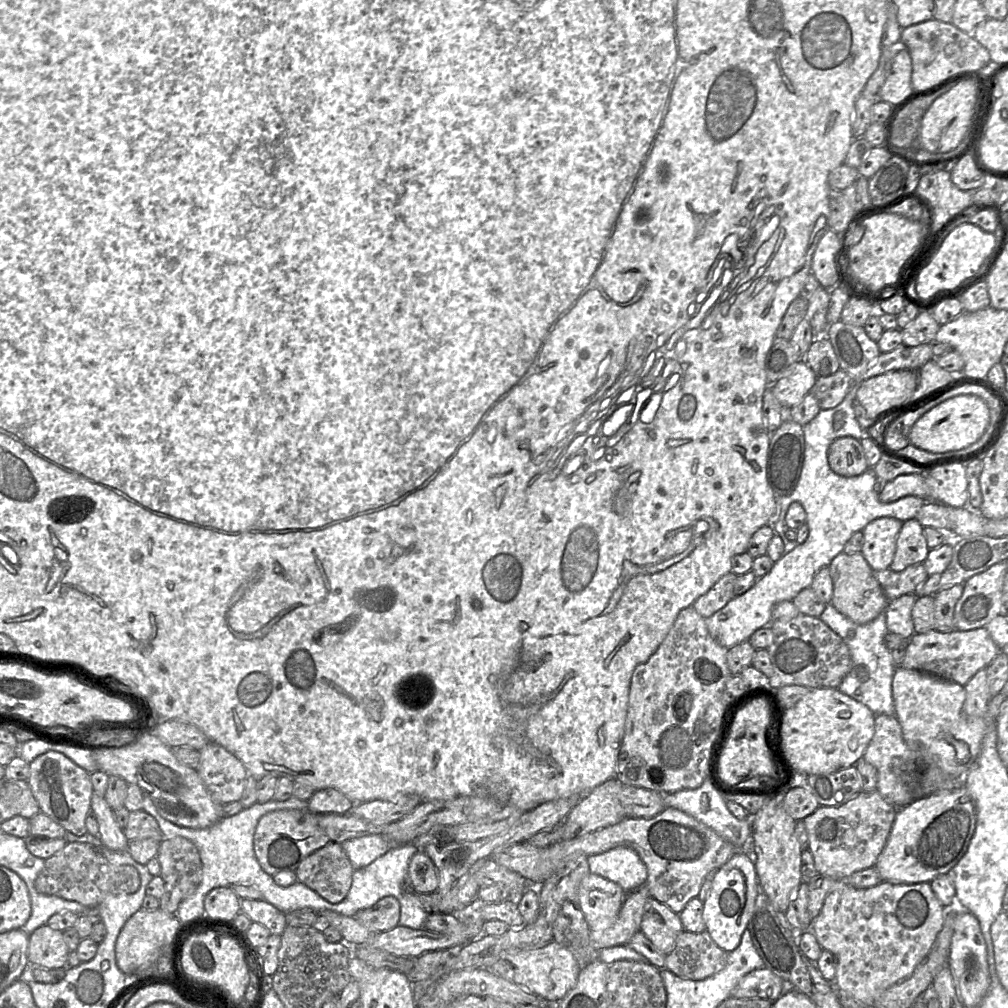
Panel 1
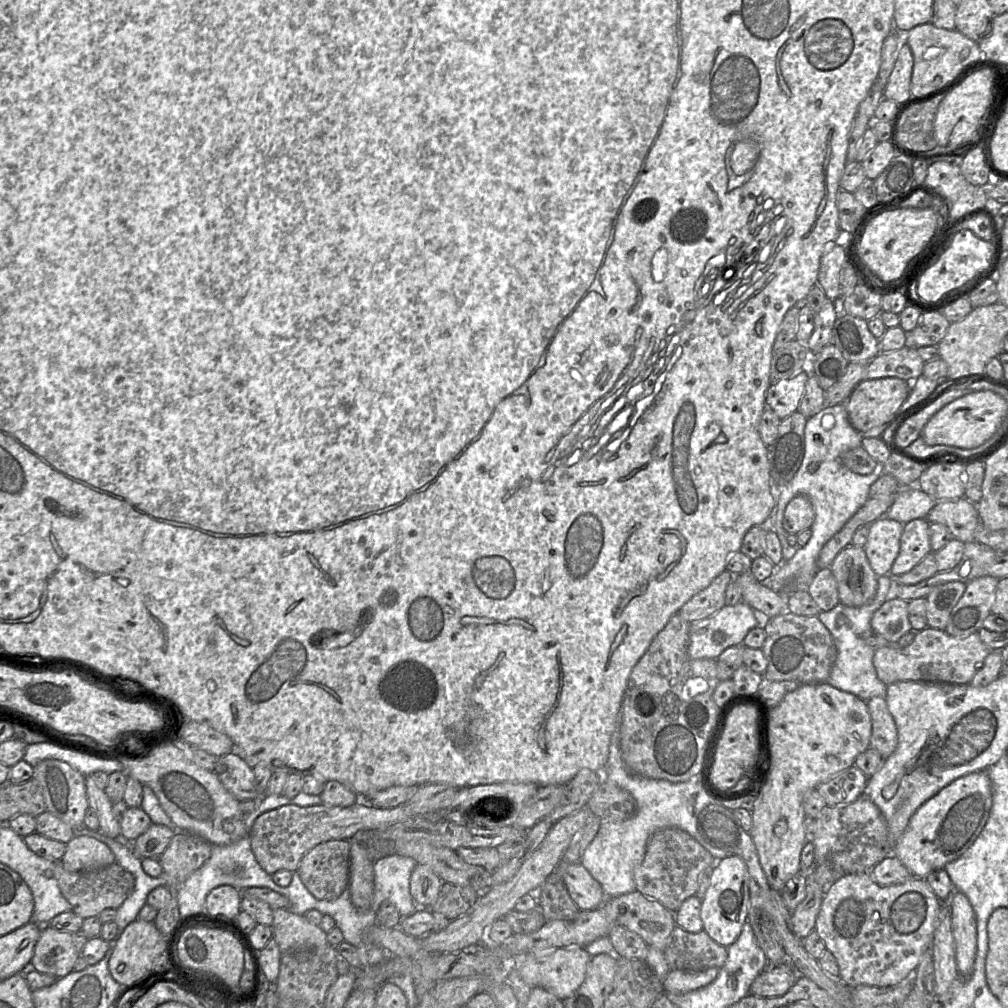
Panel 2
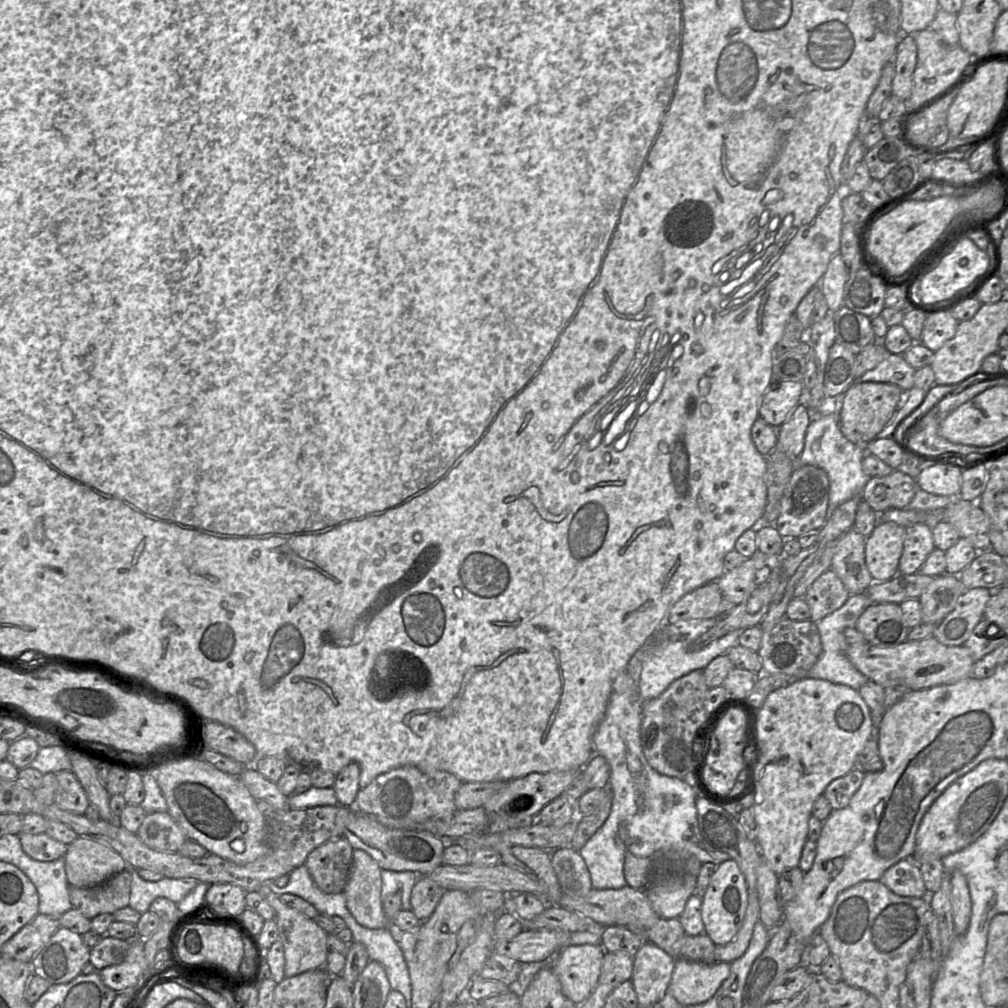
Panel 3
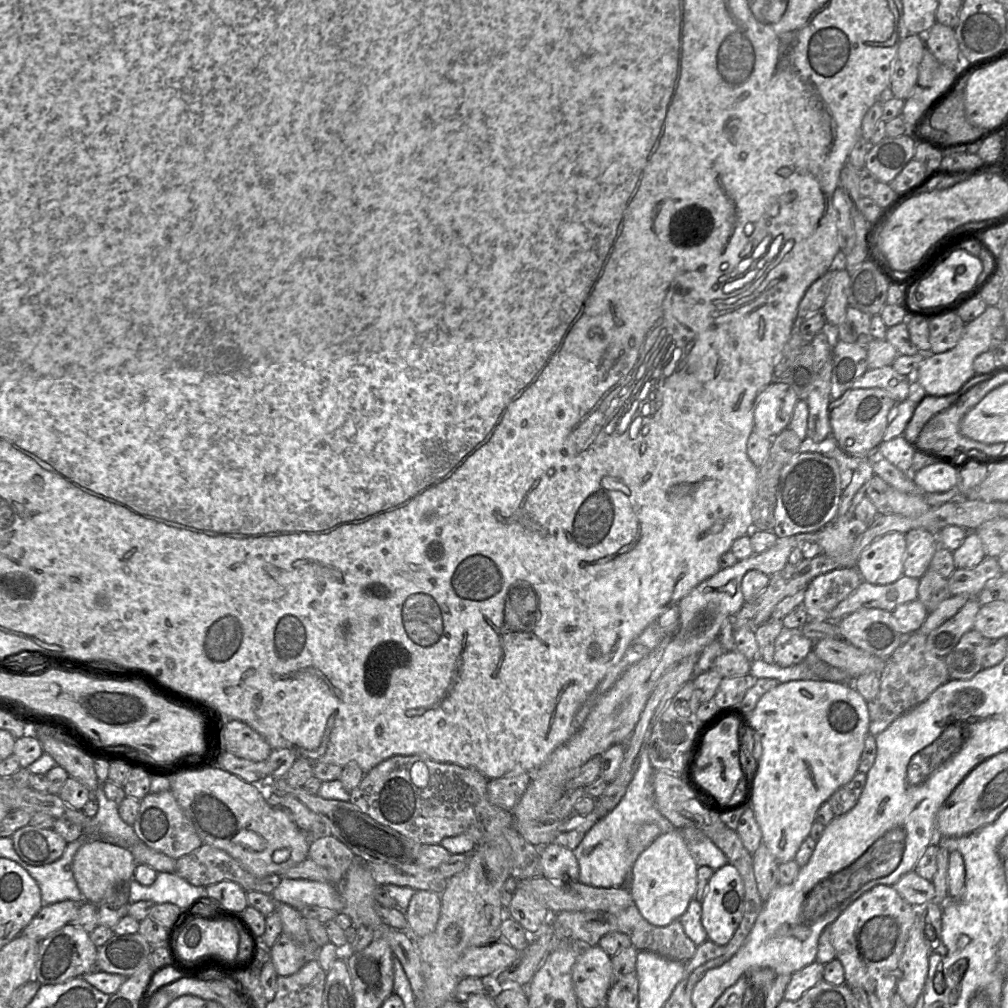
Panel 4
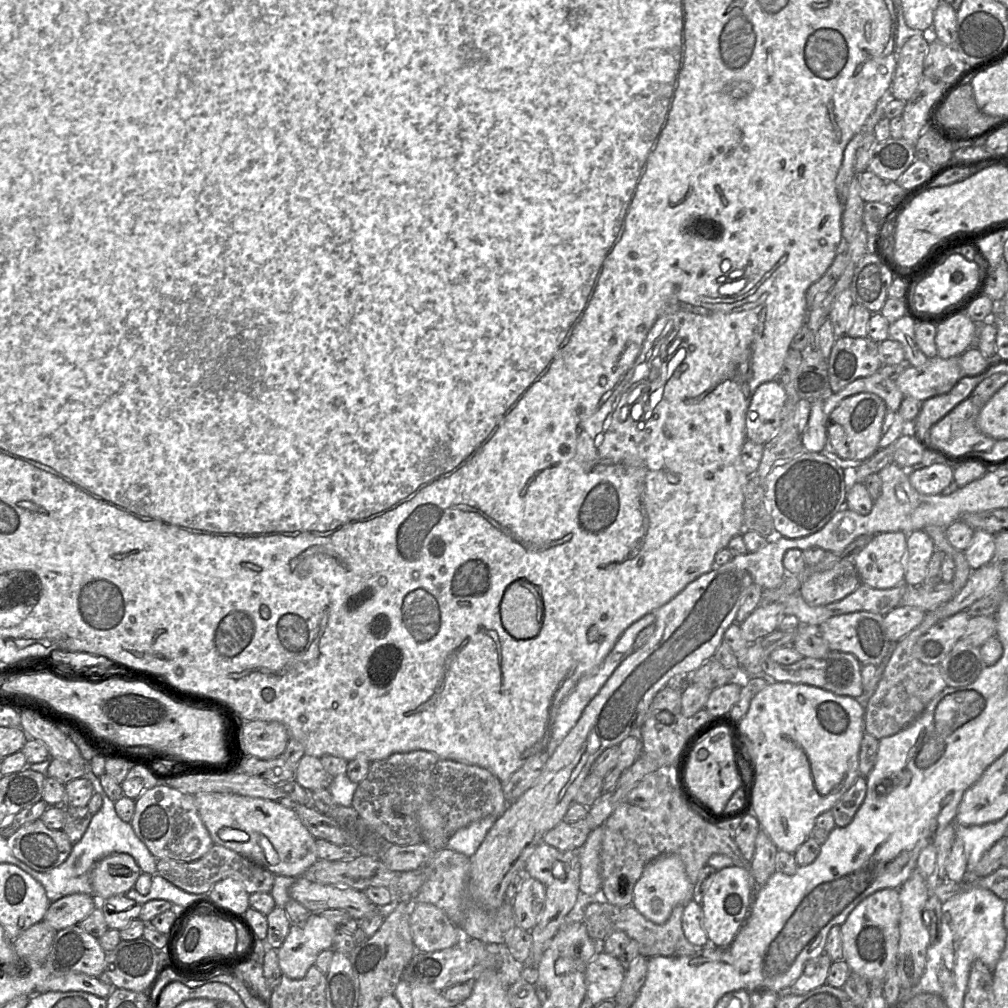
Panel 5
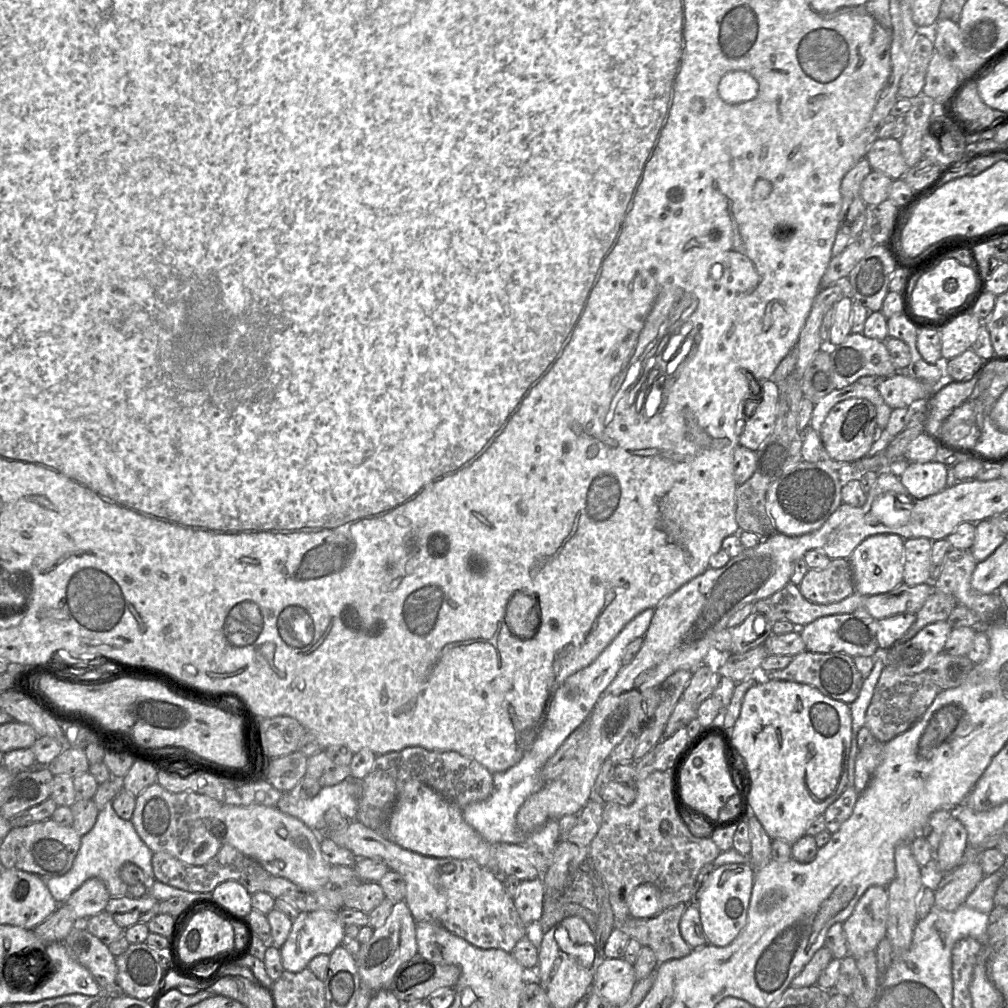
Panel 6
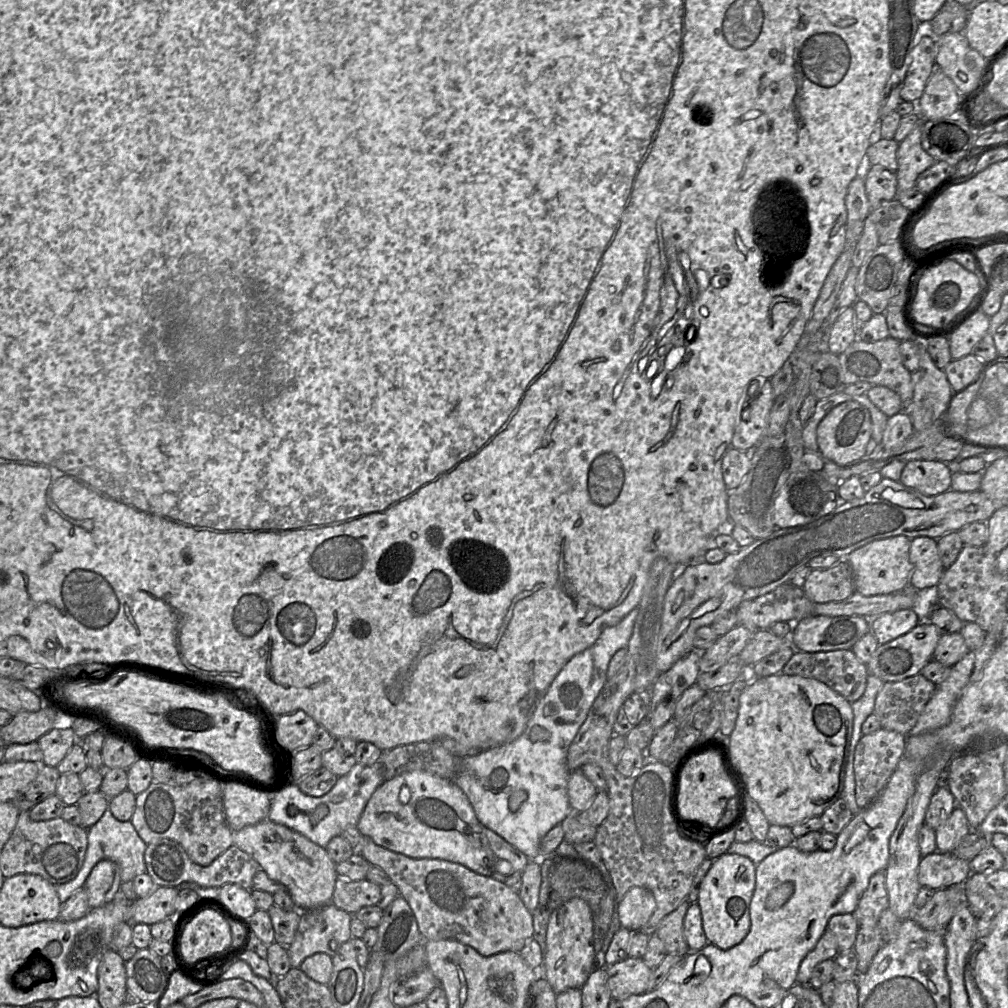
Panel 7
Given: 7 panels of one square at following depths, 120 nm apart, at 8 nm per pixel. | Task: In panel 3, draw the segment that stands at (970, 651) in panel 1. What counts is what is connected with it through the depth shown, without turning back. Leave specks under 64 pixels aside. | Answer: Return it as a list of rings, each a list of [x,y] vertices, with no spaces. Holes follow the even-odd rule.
[[[932,635],[921,640],[905,641],[893,647],[873,646],[869,643],[848,645],[846,656],[868,680],[883,688],[906,686],[921,690],[942,684],[951,684],[971,674],[975,661],[970,650],[961,646],[945,646]]]

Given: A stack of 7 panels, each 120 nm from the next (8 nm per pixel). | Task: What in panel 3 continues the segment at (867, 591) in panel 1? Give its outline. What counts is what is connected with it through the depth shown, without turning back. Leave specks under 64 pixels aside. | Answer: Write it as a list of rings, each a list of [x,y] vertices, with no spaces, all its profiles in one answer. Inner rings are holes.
[[[853,528],[837,541],[831,569],[850,595],[864,592],[874,581],[865,564],[866,537]]]

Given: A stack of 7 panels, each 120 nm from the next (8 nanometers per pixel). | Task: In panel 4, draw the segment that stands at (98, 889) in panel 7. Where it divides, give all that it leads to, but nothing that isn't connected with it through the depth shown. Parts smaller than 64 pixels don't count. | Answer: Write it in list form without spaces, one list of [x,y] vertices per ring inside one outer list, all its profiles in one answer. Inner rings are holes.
[[[65,900],[43,905],[20,935],[42,941],[51,933],[69,924],[76,917],[81,903]]]

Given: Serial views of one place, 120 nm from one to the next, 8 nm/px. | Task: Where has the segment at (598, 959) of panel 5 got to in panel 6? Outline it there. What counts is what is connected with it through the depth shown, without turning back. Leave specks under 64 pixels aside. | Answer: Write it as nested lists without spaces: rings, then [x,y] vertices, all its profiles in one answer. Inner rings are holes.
[[[603,958],[597,967],[591,991],[611,1005],[618,1005],[628,1000],[637,982],[633,964],[623,958]]]

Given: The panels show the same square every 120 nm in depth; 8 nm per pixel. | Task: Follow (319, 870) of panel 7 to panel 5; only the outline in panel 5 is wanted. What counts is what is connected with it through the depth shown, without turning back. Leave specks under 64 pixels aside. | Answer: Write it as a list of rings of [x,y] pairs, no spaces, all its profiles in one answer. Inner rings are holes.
[[[202,792],[195,794],[194,798],[199,816],[214,844],[237,852],[275,876],[298,878],[318,860],[316,839],[301,823],[294,809],[283,806],[277,801],[232,793]]]

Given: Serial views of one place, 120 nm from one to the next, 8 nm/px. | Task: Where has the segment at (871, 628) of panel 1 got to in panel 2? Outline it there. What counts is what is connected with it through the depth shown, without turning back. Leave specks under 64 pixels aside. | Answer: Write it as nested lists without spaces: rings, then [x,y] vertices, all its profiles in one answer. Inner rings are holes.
[[[889,574],[878,576],[876,595],[869,604],[849,607],[839,602],[831,610],[818,614],[818,619],[829,630],[837,647],[837,657],[826,682],[842,691],[852,693],[864,701],[873,697],[886,699],[887,685],[877,677],[873,666],[875,649],[864,642],[861,634],[872,630],[870,624],[872,615],[892,595],[893,588],[894,580]]]

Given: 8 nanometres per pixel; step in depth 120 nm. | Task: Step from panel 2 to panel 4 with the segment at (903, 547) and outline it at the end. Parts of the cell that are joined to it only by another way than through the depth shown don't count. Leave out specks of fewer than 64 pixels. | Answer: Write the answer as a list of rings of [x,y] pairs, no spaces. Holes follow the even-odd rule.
[[[923,529],[908,531],[905,539],[903,575],[920,579],[929,569],[931,559],[940,545],[935,534]]]

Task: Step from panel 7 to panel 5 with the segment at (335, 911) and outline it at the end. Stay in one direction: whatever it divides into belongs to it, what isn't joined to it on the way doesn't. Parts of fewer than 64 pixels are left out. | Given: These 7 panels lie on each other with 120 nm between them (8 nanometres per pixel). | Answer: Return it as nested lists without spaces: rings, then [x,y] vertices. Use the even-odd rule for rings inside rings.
[[[311,913],[303,925],[291,925],[283,944],[276,950],[282,973],[291,979],[302,979],[309,968],[315,965],[319,953],[333,948],[336,930],[337,925],[316,913]]]

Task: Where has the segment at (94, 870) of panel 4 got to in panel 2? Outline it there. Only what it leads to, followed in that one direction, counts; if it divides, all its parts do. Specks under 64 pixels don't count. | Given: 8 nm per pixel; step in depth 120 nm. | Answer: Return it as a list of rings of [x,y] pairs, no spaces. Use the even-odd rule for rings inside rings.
[[[75,834],[66,843],[61,863],[67,871],[98,869],[115,863],[115,855],[103,842],[87,835]]]

